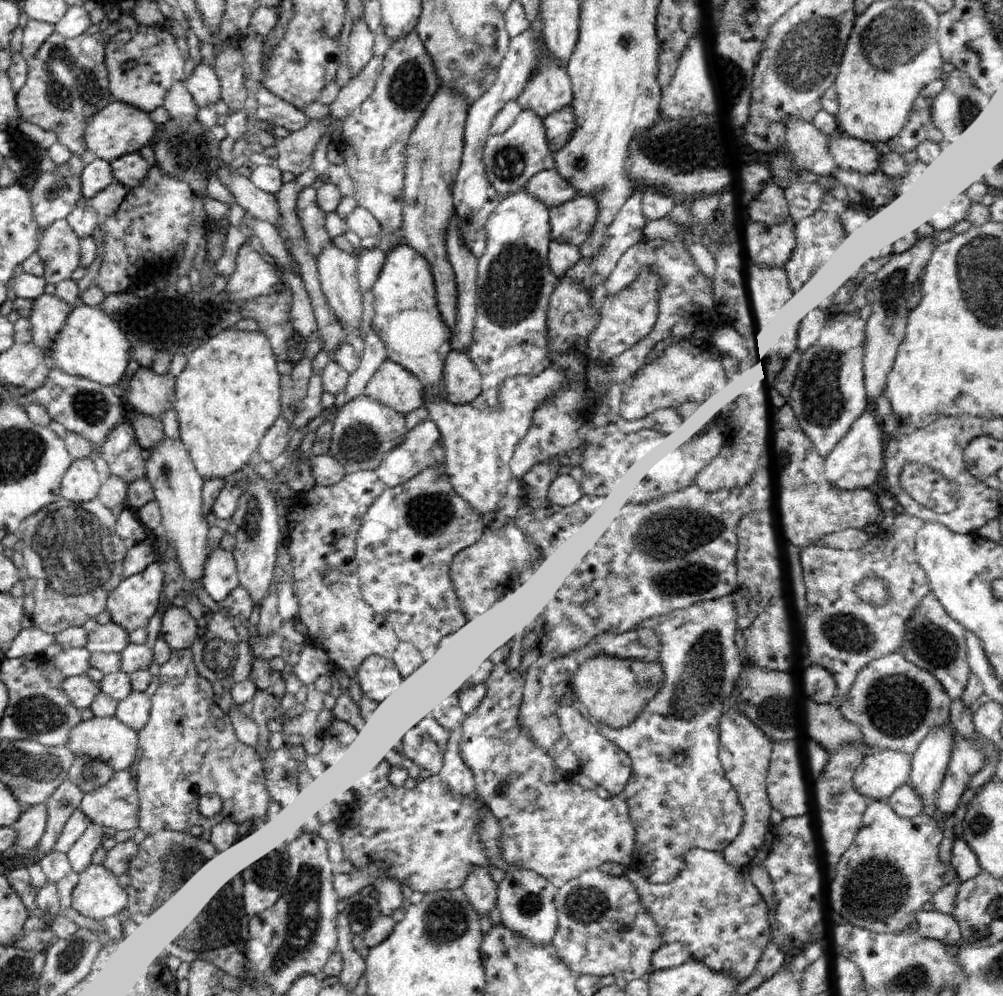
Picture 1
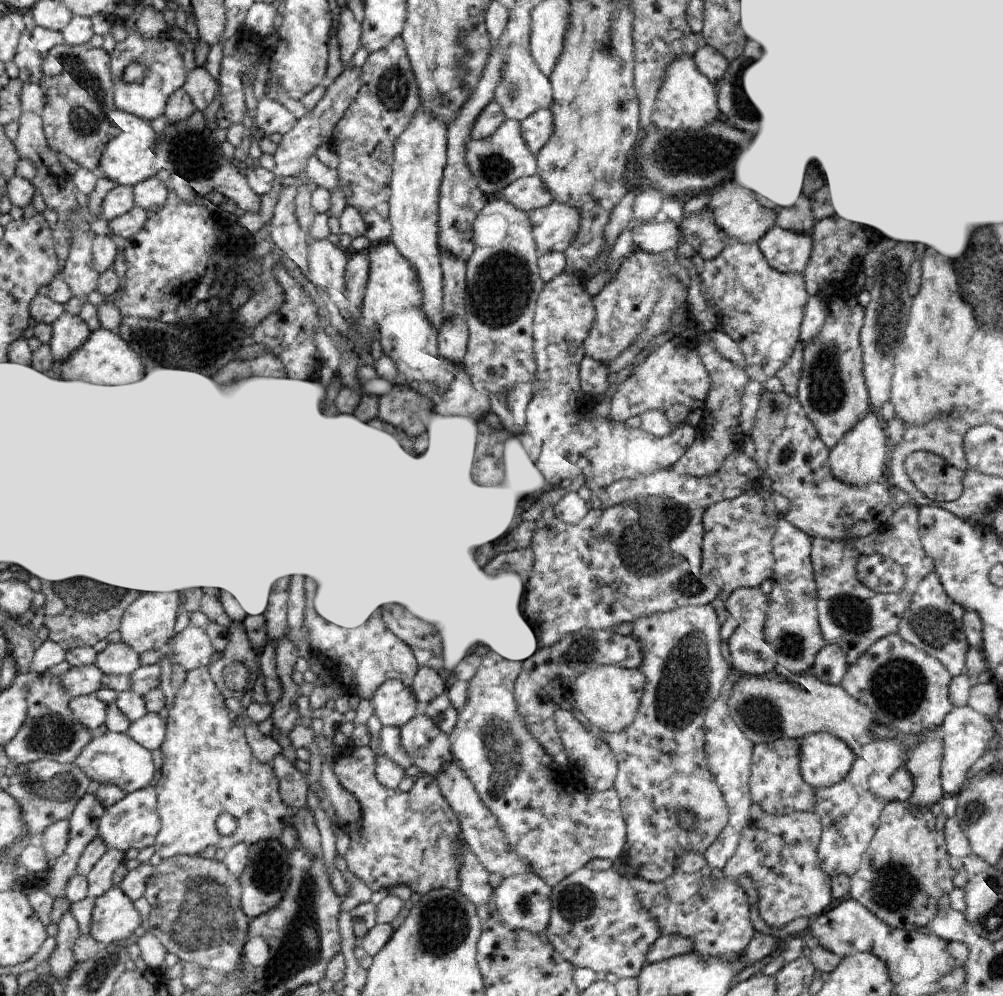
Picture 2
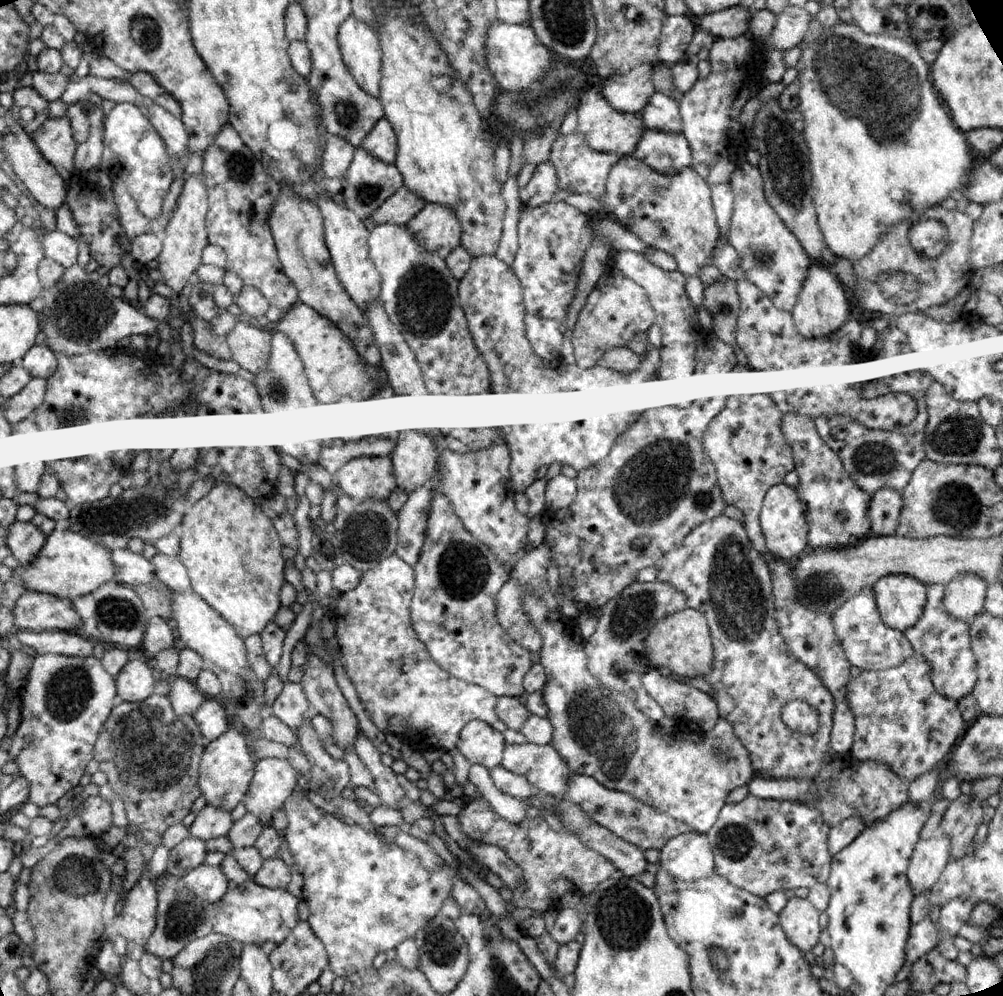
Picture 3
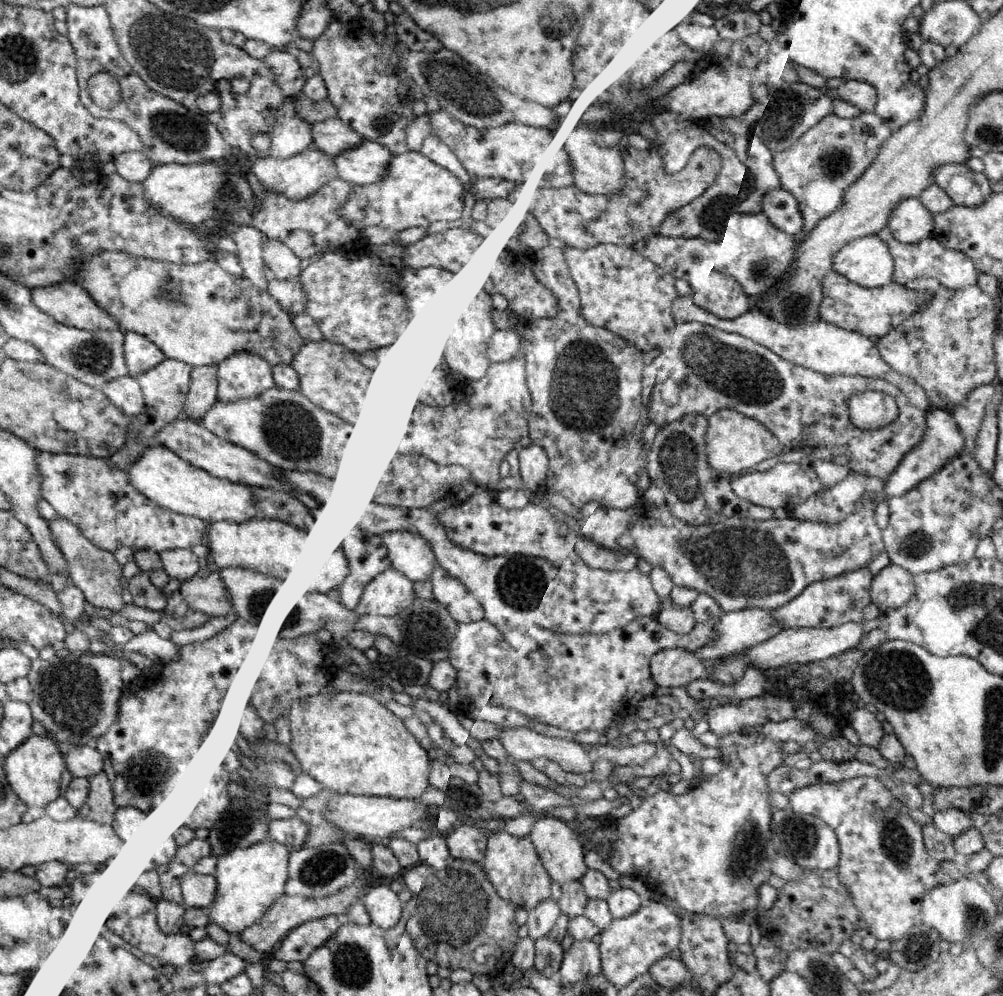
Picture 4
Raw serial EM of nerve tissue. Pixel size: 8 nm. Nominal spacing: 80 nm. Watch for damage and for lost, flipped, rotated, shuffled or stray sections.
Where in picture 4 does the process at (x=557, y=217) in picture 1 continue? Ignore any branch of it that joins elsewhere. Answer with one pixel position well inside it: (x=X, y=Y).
(x=244, y=374)

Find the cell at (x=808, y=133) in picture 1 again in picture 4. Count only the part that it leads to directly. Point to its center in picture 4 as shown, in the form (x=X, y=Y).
(x=289, y=77)

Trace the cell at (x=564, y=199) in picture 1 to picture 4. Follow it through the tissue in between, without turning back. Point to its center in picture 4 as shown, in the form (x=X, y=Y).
(x=203, y=389)

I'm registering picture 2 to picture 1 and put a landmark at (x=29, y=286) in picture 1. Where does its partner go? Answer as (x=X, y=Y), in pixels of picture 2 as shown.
(x=52, y=311)

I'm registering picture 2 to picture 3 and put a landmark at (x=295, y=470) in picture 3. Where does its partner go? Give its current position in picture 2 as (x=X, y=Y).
(x=341, y=377)

